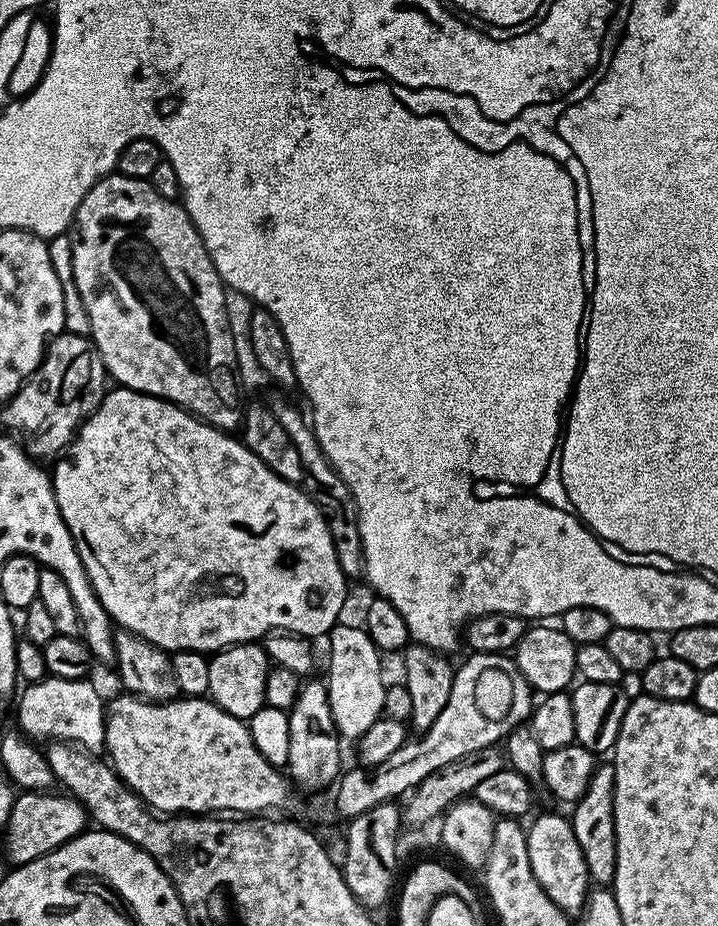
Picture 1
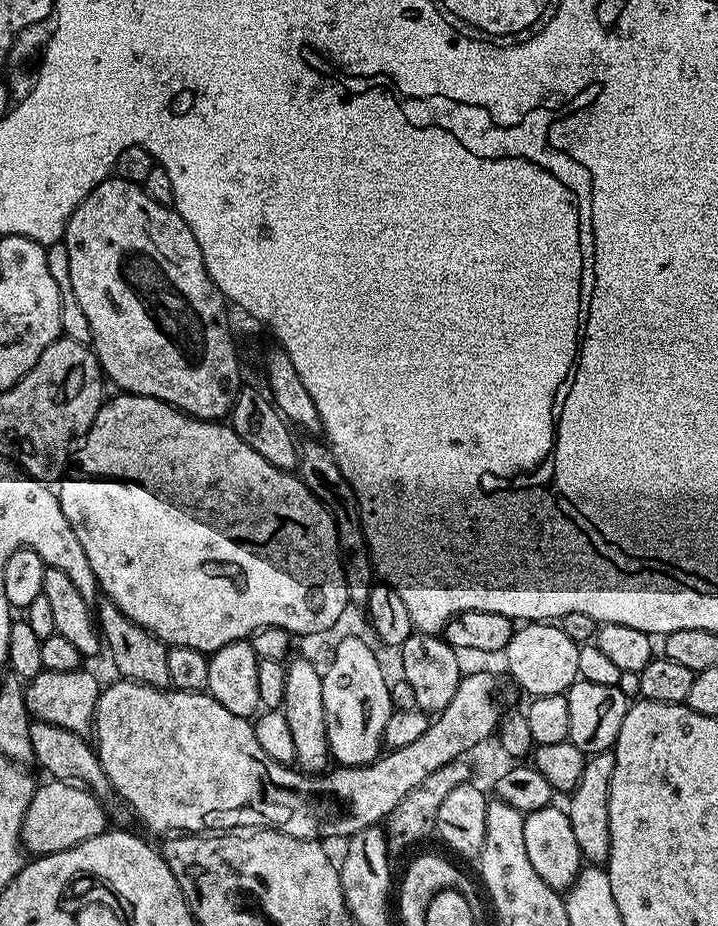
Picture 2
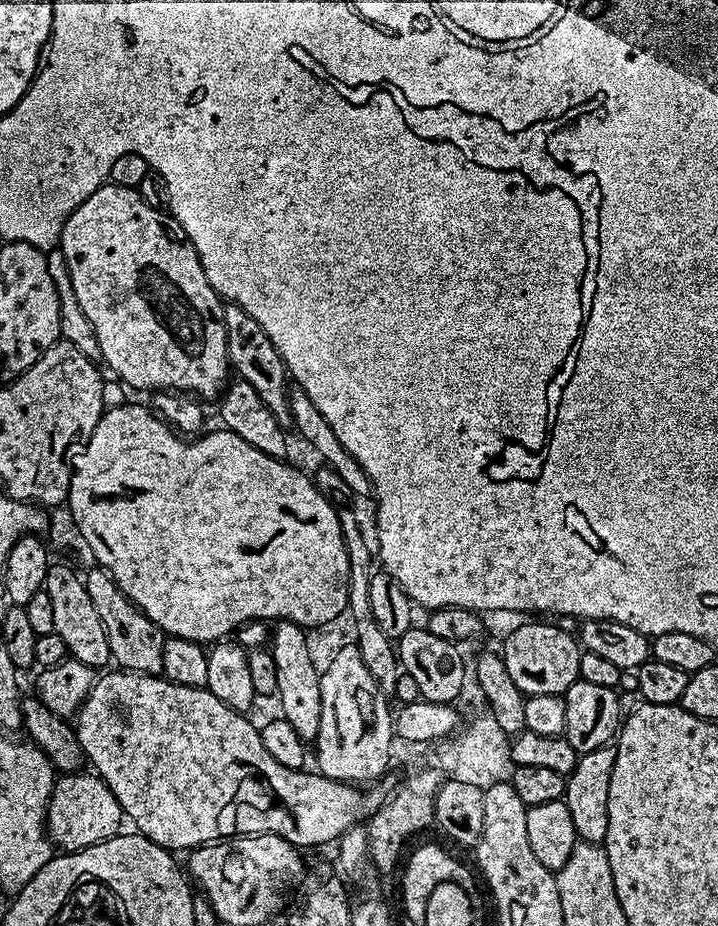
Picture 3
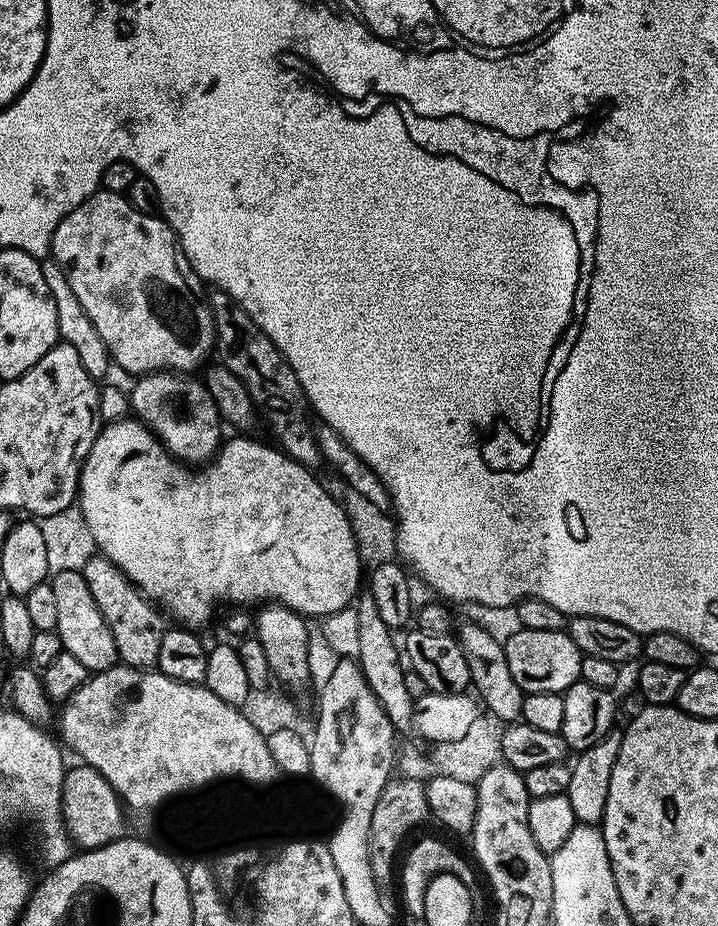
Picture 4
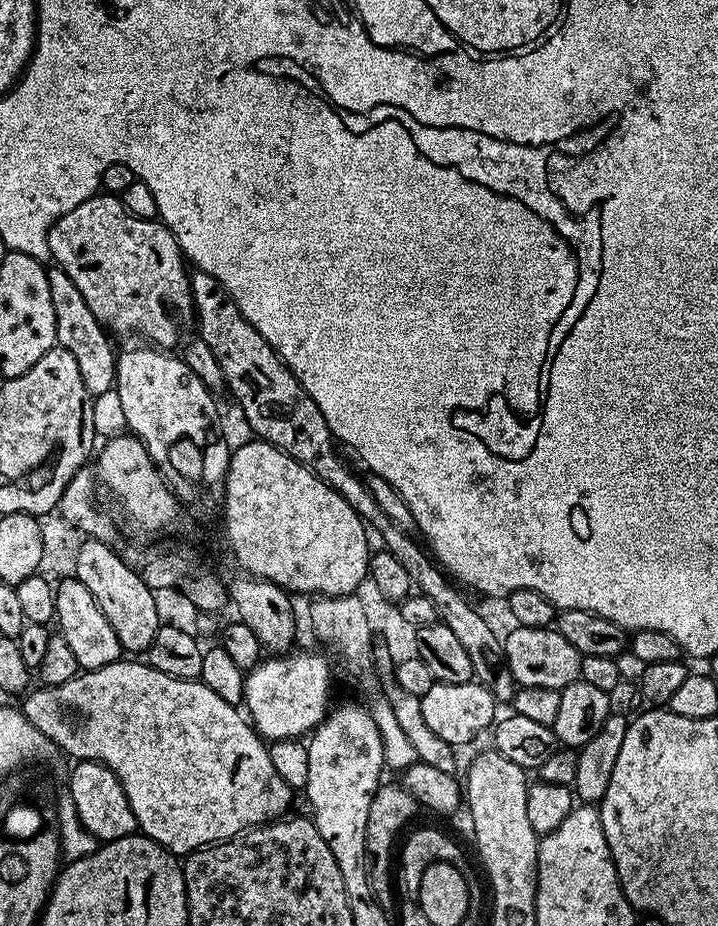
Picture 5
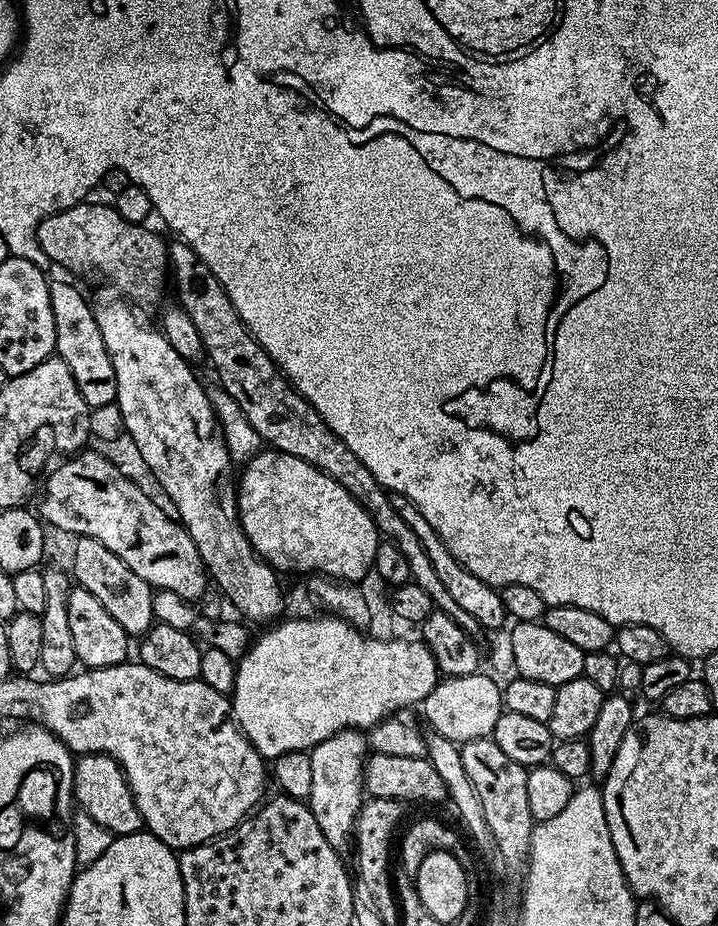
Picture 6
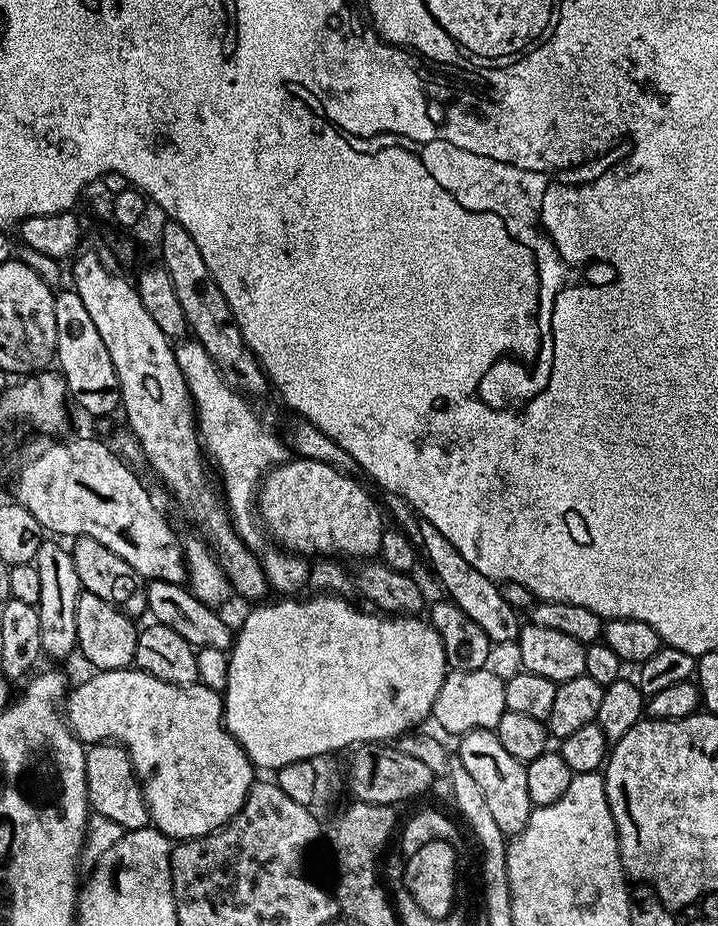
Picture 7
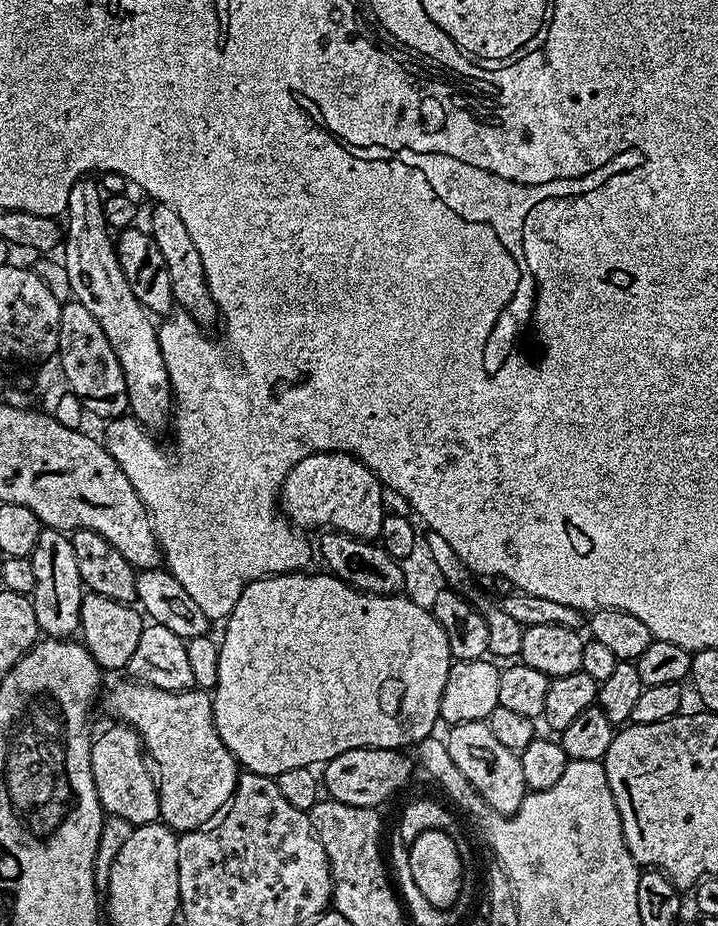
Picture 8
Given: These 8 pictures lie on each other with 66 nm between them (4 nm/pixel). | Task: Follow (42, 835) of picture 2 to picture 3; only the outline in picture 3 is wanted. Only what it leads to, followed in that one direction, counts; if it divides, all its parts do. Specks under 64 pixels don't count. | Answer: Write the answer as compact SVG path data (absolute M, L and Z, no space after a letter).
M88 770L60 774L55 777L52 786L52 797L48 800L46 813L46 835L57 849L64 852L77 852L83 848L94 846L98 842L108 840L121 831L120 823L125 823L126 817L118 798L106 786L106 782Z

